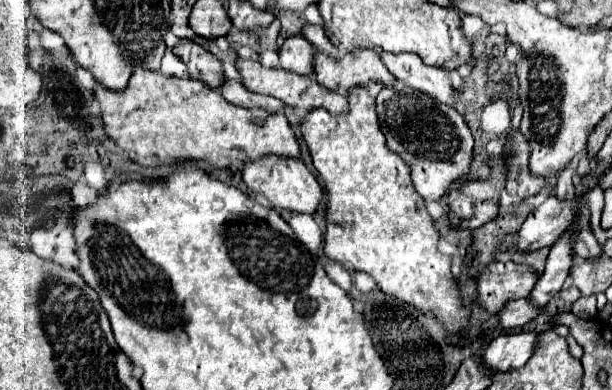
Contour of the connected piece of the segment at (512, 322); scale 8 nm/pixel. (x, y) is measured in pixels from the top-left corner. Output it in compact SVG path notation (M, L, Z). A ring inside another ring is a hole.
M514 300L508 302L500 312L498 312L498 324L508 330L508 328L516 328L516 326L524 326L530 320L534 320L540 314L540 310L536 306L530 306L528 300Z

